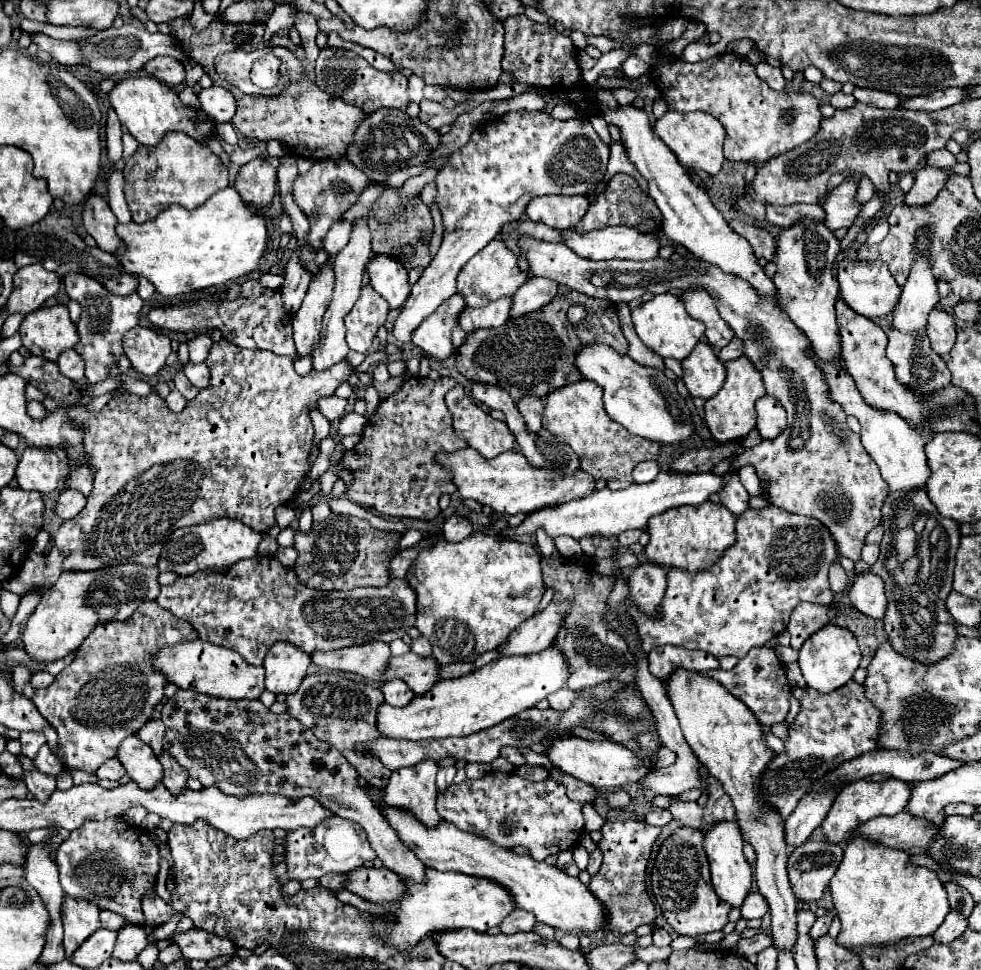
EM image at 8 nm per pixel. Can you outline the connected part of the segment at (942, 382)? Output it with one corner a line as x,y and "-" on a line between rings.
891,327
887,331
887,337
889,337
887,359
891,359
891,363
895,365
897,379
903,385
909,385
911,389
923,393
923,397
931,397
937,389
951,383
951,373
945,365
945,361
931,349
931,343
929,343
929,337
925,331
919,331
917,335
913,335
913,333
903,333
903,331

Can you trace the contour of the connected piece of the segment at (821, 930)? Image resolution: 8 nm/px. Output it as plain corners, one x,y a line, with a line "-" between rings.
829,909
823,917
817,917
815,923
813,923
813,927
811,927
811,937
817,939
817,937
825,935
827,929
829,929
829,925
831,925
831,921
833,921
833,917
835,917
835,911
833,909

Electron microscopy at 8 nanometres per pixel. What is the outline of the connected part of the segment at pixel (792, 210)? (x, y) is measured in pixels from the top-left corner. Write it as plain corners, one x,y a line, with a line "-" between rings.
795,203
795,205
785,205
785,207
775,207
769,205
767,207
767,221
777,225
777,227
793,227
803,219
811,219
817,223
825,221
825,211
819,205
803,205
803,203

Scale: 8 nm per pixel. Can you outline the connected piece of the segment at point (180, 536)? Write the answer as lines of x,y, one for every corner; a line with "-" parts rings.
215,519
191,527
183,527
173,531
161,551
161,559
157,567
161,571
173,571
177,575
193,575
197,571
205,571
207,567
231,567
233,563
241,559
251,559
257,555
257,545
263,539
263,535
255,533
247,525
243,525
237,519

